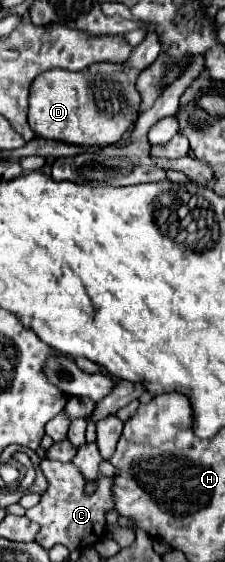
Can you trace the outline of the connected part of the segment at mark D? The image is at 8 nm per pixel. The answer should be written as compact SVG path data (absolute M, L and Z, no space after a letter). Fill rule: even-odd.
M149 30L147 38L135 50L145 50L145 58L133 54L125 64L111 64L111 76L97 76L97 84L91 82L87 72L69 72L63 68L41 72L30 86L28 122L31 130L41 138L77 146L111 146L119 142L123 132L137 120L139 96L135 90L135 80L139 72L159 56L159 34ZM127 94L135 94L135 98L127 98Z

